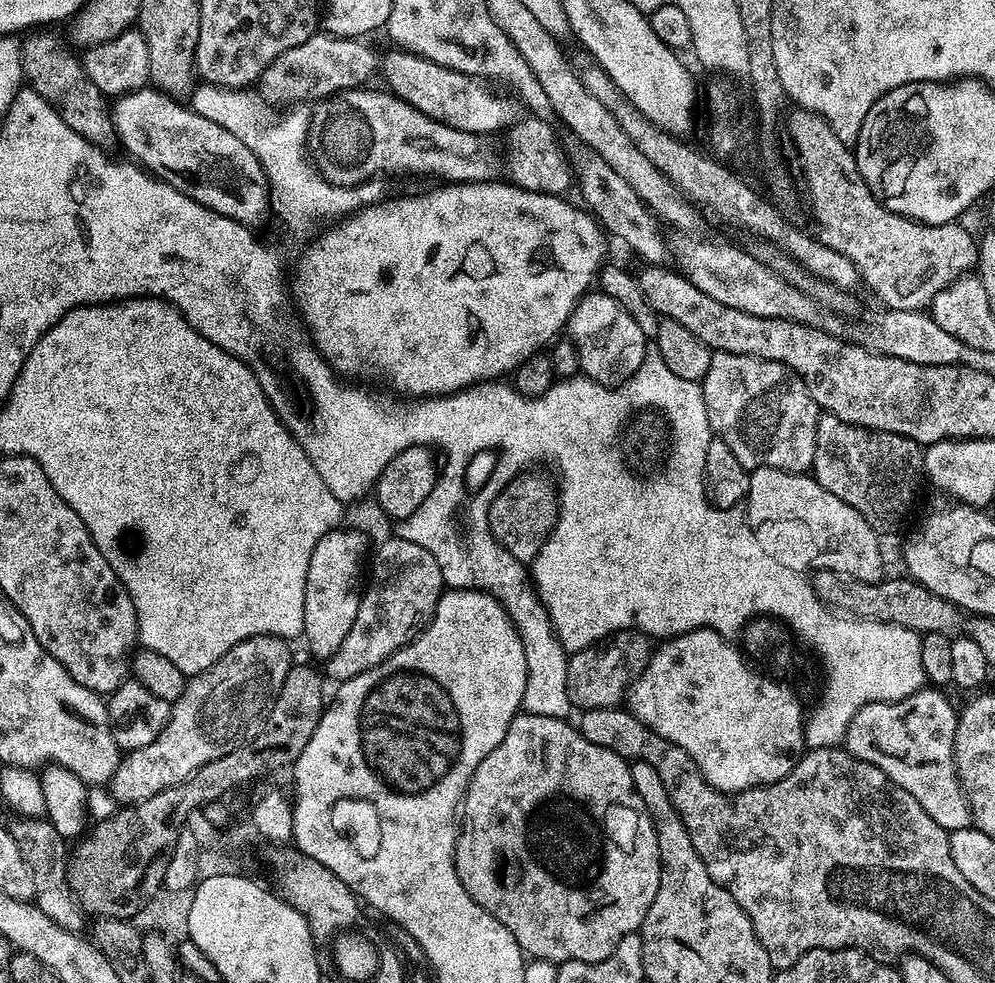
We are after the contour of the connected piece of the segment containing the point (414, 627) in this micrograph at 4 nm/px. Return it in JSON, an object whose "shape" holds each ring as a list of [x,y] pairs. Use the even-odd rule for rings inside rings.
{"shape":[[[391,539],[377,550],[376,557],[375,552],[371,557],[372,581],[369,584],[367,581],[363,589],[358,618],[350,628],[346,642],[326,661],[329,681],[343,682],[378,666],[416,639],[436,617],[436,607],[446,585],[438,562],[434,562],[434,554],[418,546],[418,542]]]}

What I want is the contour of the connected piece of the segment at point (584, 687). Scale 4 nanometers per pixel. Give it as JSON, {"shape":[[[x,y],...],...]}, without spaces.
{"shape":[[[615,632],[607,640],[574,652],[568,658],[568,693],[577,709],[615,708],[625,699],[636,679],[646,670],[654,648],[643,632]]]}

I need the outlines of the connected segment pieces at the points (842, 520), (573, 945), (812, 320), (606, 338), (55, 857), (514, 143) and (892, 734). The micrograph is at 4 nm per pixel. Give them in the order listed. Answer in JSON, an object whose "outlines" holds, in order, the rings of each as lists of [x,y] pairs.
{"outlines":[[[[753,468],[748,478],[746,505],[749,516],[755,521],[771,517],[797,517],[822,531],[825,552],[820,568],[871,584],[885,579],[884,556],[880,553],[881,537],[861,512],[842,502],[842,498],[830,494],[830,490],[826,490],[815,475],[783,472],[781,468]]],[[[521,711],[510,722],[506,730],[506,738],[478,762],[478,770],[474,770],[472,781],[462,801],[462,823],[456,837],[456,873],[462,886],[510,934],[514,934],[514,942],[518,942],[521,952],[532,960],[551,960],[559,966],[567,960],[581,960],[587,964],[602,962],[622,942],[622,938],[631,932],[639,932],[646,914],[650,910],[650,902],[654,902],[654,894],[658,894],[660,881],[660,855],[658,854],[658,838],[652,825],[650,814],[638,798],[638,790],[634,790],[634,778],[629,761],[623,756],[614,754],[614,750],[606,750],[606,746],[594,746],[587,740],[579,727],[568,725],[567,719],[555,716],[546,718],[542,714],[530,714]]],[[[680,234],[676,240],[675,267],[691,282],[710,294],[722,306],[742,310],[764,318],[782,318],[813,326],[819,325],[822,308],[811,297],[785,280],[775,267],[767,268],[760,256],[743,252],[732,244],[715,244],[712,240],[699,240],[696,234]]],[[[599,290],[581,296],[572,317],[568,319],[566,332],[578,350],[581,373],[604,388],[625,384],[638,370],[638,366],[642,366],[644,353],[650,347],[642,334],[642,326],[638,326],[638,322],[634,322],[634,318],[630,318],[630,314],[626,314],[618,302],[614,302],[614,298]]],[[[16,816],[7,825],[7,830],[18,843],[22,858],[26,861],[27,869],[33,879],[34,896],[33,903],[36,903],[40,910],[54,922],[70,932],[77,932],[83,929],[83,911],[78,907],[72,888],[68,884],[67,857],[68,846],[66,840],[56,832],[54,826],[45,817]]],[[[531,114],[525,117],[525,120],[518,121],[516,125],[513,123],[507,129],[509,132],[504,140],[504,156],[502,152],[502,168],[508,171],[507,179],[518,188],[538,194],[559,196],[567,193],[567,188],[572,188],[574,184],[573,168],[566,152],[564,154],[560,149],[560,140],[551,128],[553,125]]],[[[928,686],[905,700],[862,706],[862,710],[850,718],[842,744],[850,755],[878,766],[889,780],[917,800],[938,826],[950,833],[972,824],[972,809],[956,776],[954,734],[958,712],[940,692],[943,691]]]]}

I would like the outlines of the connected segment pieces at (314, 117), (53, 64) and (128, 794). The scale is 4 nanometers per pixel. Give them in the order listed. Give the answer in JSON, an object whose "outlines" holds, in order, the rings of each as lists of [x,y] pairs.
{"outlines":[[[[361,86],[359,88],[348,88],[345,92],[335,92],[333,96],[327,96],[324,100],[319,101],[315,105],[316,108],[310,112],[308,121],[308,147],[307,155],[310,157],[311,163],[316,165],[316,171],[320,173],[324,179],[330,183],[338,185],[339,188],[355,189],[355,184],[364,184],[367,180],[372,180],[375,176],[380,176],[383,172],[413,172],[416,176],[445,176],[443,179],[448,182],[459,182],[461,184],[477,184],[483,180],[496,180],[496,168],[498,172],[498,156],[491,152],[486,145],[483,144],[481,137],[474,132],[463,132],[449,124],[438,122],[434,118],[430,118],[426,114],[422,114],[418,110],[414,110],[414,106],[410,106],[405,100],[400,100],[387,90],[372,88],[373,86]]],[[[37,31],[32,34],[37,36],[25,39],[22,43],[22,66],[27,87],[34,89],[60,115],[62,122],[66,122],[70,130],[82,134],[86,142],[105,150],[112,150],[115,145],[117,147],[118,135],[112,120],[109,97],[98,90],[94,82],[90,82],[81,57],[75,51],[68,52],[67,43],[64,45],[58,37],[47,36],[44,32],[47,31]]],[[[255,636],[254,638],[246,638],[242,642],[238,642],[238,646],[234,646],[226,654],[222,654],[222,658],[218,658],[218,662],[214,662],[214,666],[210,666],[206,670],[202,670],[198,675],[191,677],[187,681],[182,694],[176,701],[170,704],[170,715],[166,726],[162,730],[162,734],[158,734],[158,738],[154,742],[150,742],[150,746],[142,746],[141,748],[131,749],[121,759],[120,765],[116,767],[116,772],[113,773],[110,781],[110,789],[112,788],[112,796],[116,800],[121,800],[119,803],[124,806],[140,804],[146,798],[154,798],[154,794],[158,794],[167,788],[177,788],[183,780],[190,780],[195,776],[196,771],[202,766],[206,766],[210,762],[214,762],[216,758],[222,758],[226,754],[230,754],[234,750],[251,745],[255,740],[256,735],[264,729],[266,722],[270,718],[270,710],[274,710],[278,694],[282,690],[282,686],[286,682],[286,676],[294,666],[292,660],[292,652],[288,649],[289,641],[283,636]]]]}

